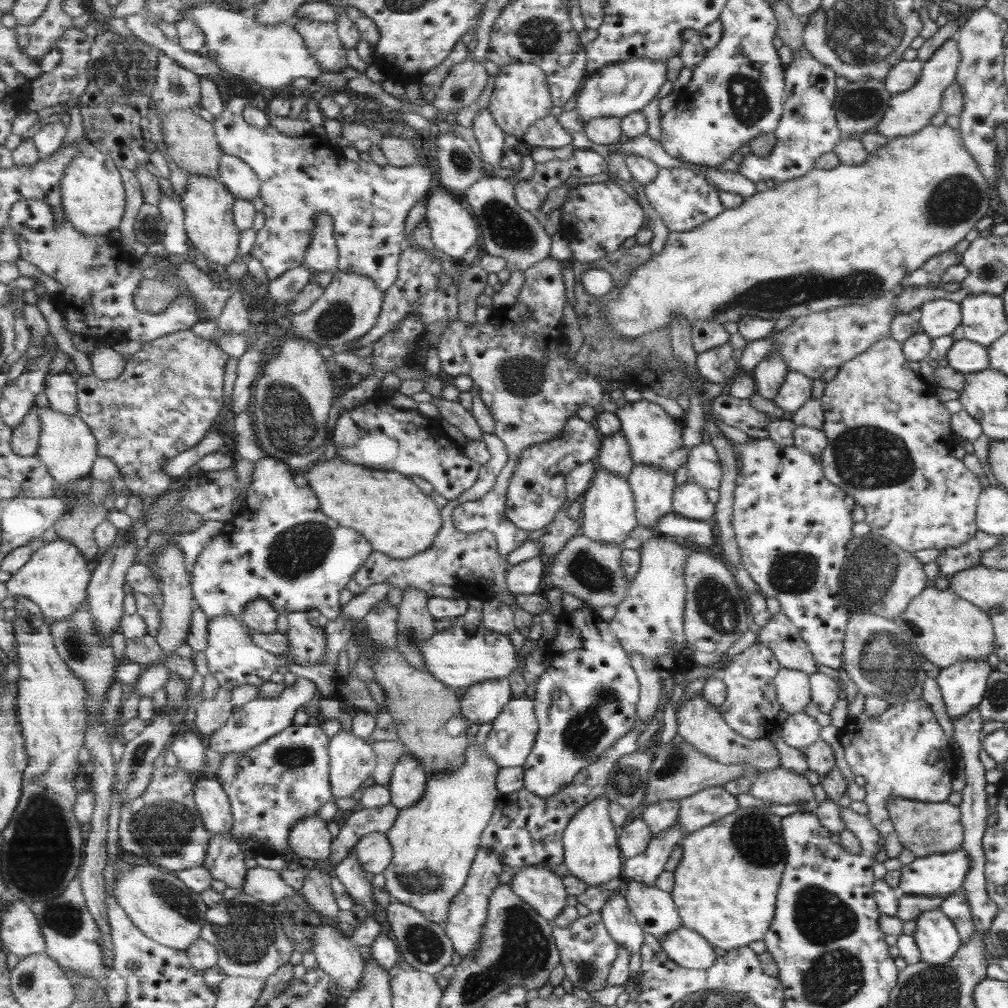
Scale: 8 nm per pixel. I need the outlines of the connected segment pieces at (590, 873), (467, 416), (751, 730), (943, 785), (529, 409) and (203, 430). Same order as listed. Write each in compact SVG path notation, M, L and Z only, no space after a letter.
M598 796L571 821L565 835L565 864L571 875L578 876L590 887L606 884L625 875L625 853L621 848L620 831L610 815L610 799Z
M442 396L433 397L432 403L439 408L440 414L449 426L457 427L466 437L472 439L484 439L484 432L478 424L478 420L474 418L473 412L465 408L460 402L453 402Z
M755 642L722 668L719 677L727 686L727 695L724 704L717 710L730 728L745 737L760 738L768 737L780 725L777 716L781 712L781 704L777 701L774 688L774 677L780 667L770 648Z
M922 698L914 701L892 701L889 708L877 716L870 716L864 711L858 717L850 717L844 728L840 730L839 737L844 748L844 758L851 768L852 774L863 776L866 780L864 786L866 796L863 800L868 805L866 816L880 836L883 845L881 850L886 851L886 855L890 859L897 858L903 847L888 813L888 800L900 796L900 798L918 800L922 803L944 802L952 794L952 780L954 780L955 760L957 759L948 745L949 740L936 721L930 704Z
M550 256L550 258L546 260L542 260L542 262L538 262L536 266L530 268L527 274L527 280L524 284L522 291L518 296L518 300L512 306L508 308L498 308L494 307L491 318L485 324L476 324L474 327L468 327L464 320L458 318L456 321L452 321L451 326L448 330L445 330L443 334L443 340L440 340L436 347L440 350L440 355L442 361L444 362L444 375L445 378L448 379L456 379L458 376L463 376L466 374L467 376L472 376L474 380L476 380L476 384L480 388L481 399L484 401L485 405L489 408L489 411L493 414L493 418L496 422L495 433L506 443L508 447L508 452L510 452L510 459L507 468L502 472L502 475L499 477L498 484L494 487L494 490L490 491L488 495L484 498L481 498L477 501L470 501L462 506L458 506L456 510L454 510L454 521L456 521L456 525L458 528L462 529L462 531L466 533L473 533L474 531L492 531L499 540L499 548L502 551L502 555L512 554L516 549L522 547L526 541L528 541L527 530L524 528L520 528L512 519L510 519L508 514L508 492L510 492L510 486L512 484L515 475L517 474L519 465L522 461L522 454L524 454L524 450L528 450L528 448L532 448L534 444L542 444L542 442L550 442L550 440L558 440L558 438L562 438L564 432L566 431L566 426L569 424L569 420L574 418L580 412L580 408L584 408L585 406L591 405L592 407L598 406L598 404L602 404L602 400L604 400L605 394L605 386L600 384L596 375L590 375L590 372L587 372L582 366L579 366L576 360L570 361L568 358L560 356L558 354L558 348L562 345L562 342L565 342L566 338L564 337L563 329L562 329L562 320L564 320L564 312L566 312L566 306L568 306L568 284L566 284L566 276L564 272L564 263L562 262L572 262L572 259L568 260L558 260L558 258L554 258Z
M190 329L163 337L152 343L144 343L141 351L128 359L126 371L118 379L103 380L101 377L93 374L90 376L83 376L77 380L79 382L79 397L81 402L81 412L78 416L82 417L91 425L92 432L98 437L100 456L108 456L120 466L122 476L125 477L127 484L127 493L138 495L142 499L149 501L161 497L166 491L170 491L174 484L178 483L177 478L170 477L167 471L163 470L163 467L167 466L167 463L180 455L180 453L197 447L219 422L219 418L221 414L224 413L225 409L225 384L231 358L232 357L226 354L220 346L213 345L210 347L208 340L197 336L194 334L193 329Z

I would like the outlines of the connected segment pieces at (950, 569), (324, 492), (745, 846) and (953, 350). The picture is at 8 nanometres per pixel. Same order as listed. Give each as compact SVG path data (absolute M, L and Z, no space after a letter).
M979 530L974 538L966 541L966 543L958 545L958 547L945 548L936 559L936 564L940 568L940 576L944 576L946 580L950 581L950 576L954 576L962 570L980 566L980 556L986 550L998 546L1002 540L1004 537L992 536Z
M337 454L304 476L321 497L322 508L341 525L354 528L390 557L412 558L432 549L444 528L443 508L407 475L346 463Z
M739 808L739 810L735 811L732 815L720 820L714 825L704 827L700 831L694 832L688 839L683 841L685 858L676 872L677 884L673 895L677 902L678 909L680 909L680 915L682 915L684 924L688 926L690 930L696 931L698 934L702 935L712 947L721 948L728 952L733 949L748 947L751 942L764 941L764 935L766 934L768 927L770 927L772 918L774 918L777 891L787 863L787 850L785 848L785 841L783 840L781 820L782 817L769 814L764 808Z
M956 340L947 351L945 359L948 360L948 366L964 374L981 372L989 368L987 347L970 340Z

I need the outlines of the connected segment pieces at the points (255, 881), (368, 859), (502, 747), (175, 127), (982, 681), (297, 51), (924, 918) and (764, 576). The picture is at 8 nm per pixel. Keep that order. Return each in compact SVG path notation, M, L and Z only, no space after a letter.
M258 866L248 870L248 882L246 882L244 893L255 896L258 900L263 900L268 904L275 905L284 898L287 899L291 896L302 894L302 890L287 884L281 878L280 871Z
M372 833L364 836L356 850L362 867L374 875L385 875L395 858L393 842L388 833Z
M529 693L524 698L514 698L505 706L502 714L493 722L486 746L494 760L504 768L523 767L536 746L541 724L537 715L534 695Z
M176 109L166 115L166 119L162 122L162 132L168 152L179 167L186 169L189 173L221 178L222 154L225 153L225 149L218 139L214 121L202 118L197 110Z
M962 660L940 669L935 679L951 721L977 708L992 671L992 666L987 662L970 660Z
M193 4L190 9L186 9L186 13L182 15L182 20L194 20L196 24L200 24L200 28L206 32L207 36L207 49L215 50L218 54L216 60L224 70L228 70L231 74L236 74L236 76L242 76L243 78L246 78L248 81L256 81L260 83L262 86L266 88L283 88L284 86L292 85L292 82L296 80L296 78L312 78L312 80L316 80L316 78L320 78L322 74L325 72L330 72L330 70L324 70L322 66L320 66L320 62L314 58L314 55L310 52L308 48L308 44L306 42L305 36L298 32L298 29L295 27L295 23L286 23L284 24L276 24L276 26L262 26L260 22L258 22L258 19L255 17L253 12L240 12L237 9L234 9L234 7L227 7L222 6L221 4Z
M938 908L922 912L915 921L920 961L935 966L950 963L963 944L950 917Z
M769 438L753 439L749 443L734 443L734 453L737 456L738 470L732 528L742 557L741 564L765 597L778 600L780 613L798 627L816 662L840 669L850 616L841 602L840 578L846 554L844 548L846 542L852 538L852 508L856 502L852 496L826 480L821 465L814 460L813 455L793 444L782 446Z

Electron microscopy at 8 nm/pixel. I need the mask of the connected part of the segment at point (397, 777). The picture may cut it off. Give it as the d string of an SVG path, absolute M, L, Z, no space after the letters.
M408 754L394 770L390 790L392 803L400 809L406 809L420 803L428 792L429 770L416 760L416 756Z

